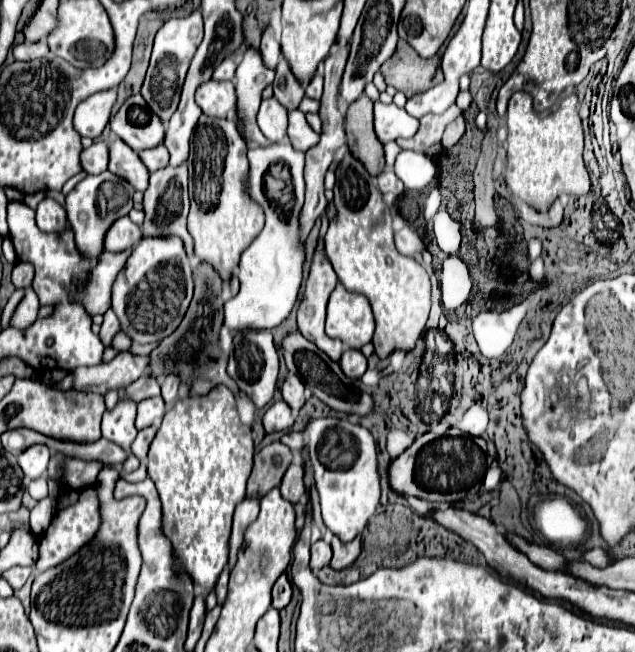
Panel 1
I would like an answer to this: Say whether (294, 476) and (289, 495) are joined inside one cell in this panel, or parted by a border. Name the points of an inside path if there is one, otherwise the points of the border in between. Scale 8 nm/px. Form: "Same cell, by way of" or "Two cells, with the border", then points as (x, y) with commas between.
Same cell, by way of (292, 494)

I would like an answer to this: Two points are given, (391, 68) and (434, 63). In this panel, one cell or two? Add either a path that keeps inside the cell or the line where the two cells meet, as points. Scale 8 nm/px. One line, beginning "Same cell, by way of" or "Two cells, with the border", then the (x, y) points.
Same cell, by way of (413, 72)

